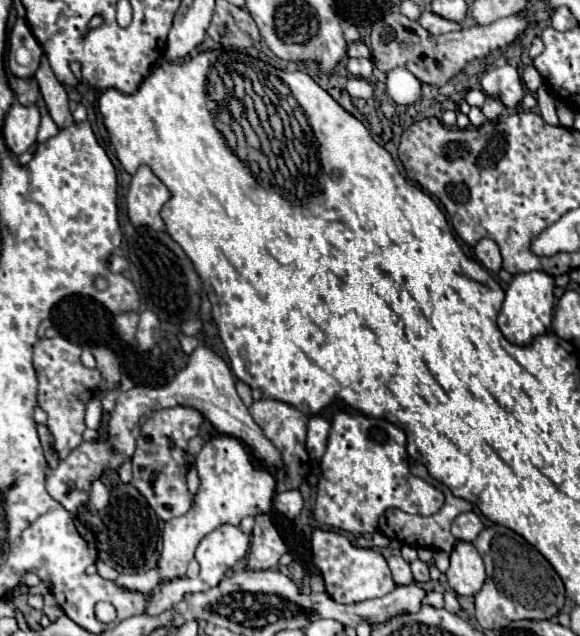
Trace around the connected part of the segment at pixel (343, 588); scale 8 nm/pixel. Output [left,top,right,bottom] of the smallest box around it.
[312,529,396,603]

